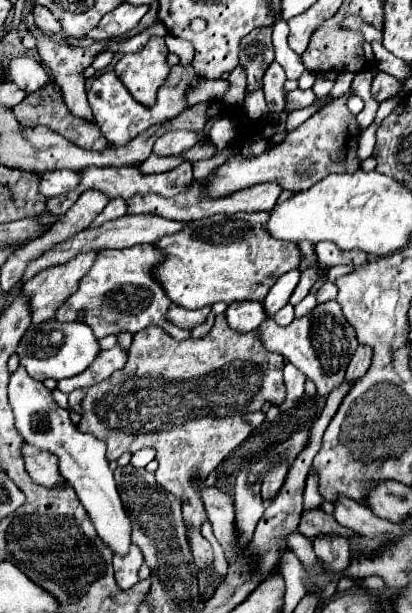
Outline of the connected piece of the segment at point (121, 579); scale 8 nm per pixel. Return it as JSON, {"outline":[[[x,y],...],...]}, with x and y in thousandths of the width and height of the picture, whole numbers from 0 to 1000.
{"outline":[[[318,887],[318,897],[308,907],[274,907],[277,940],[284,956],[299,962],[328,956],[337,949],[337,923],[347,920],[347,904],[333,891]]]}

